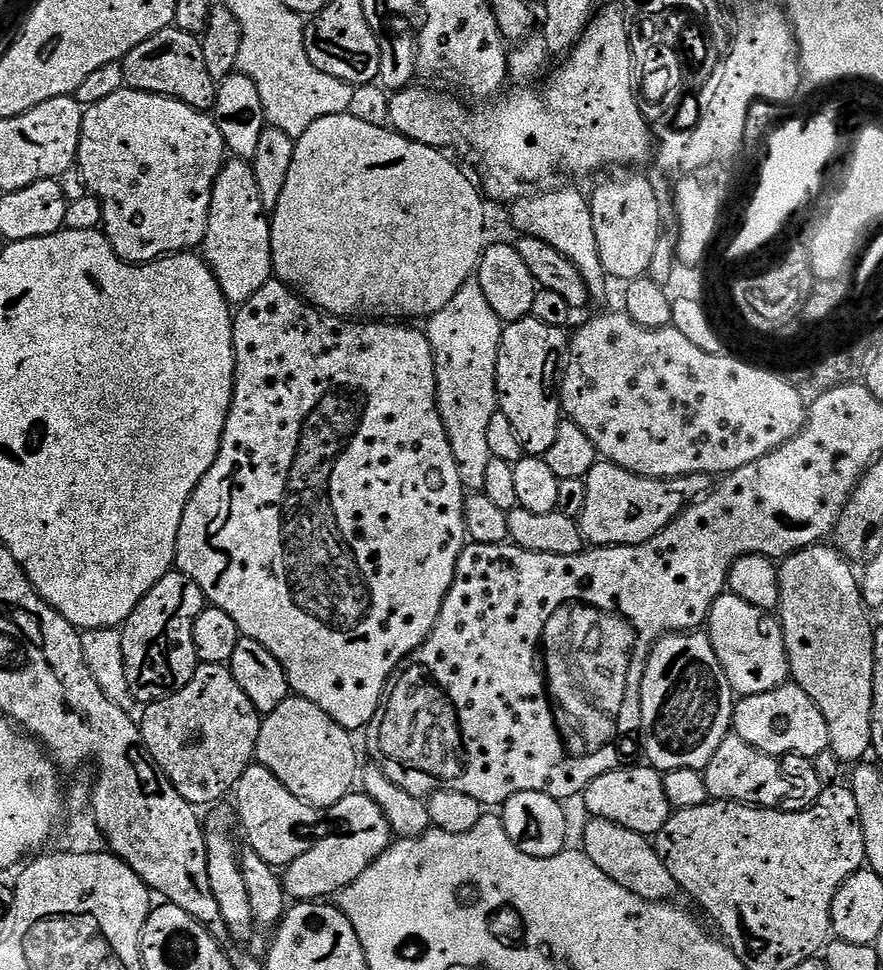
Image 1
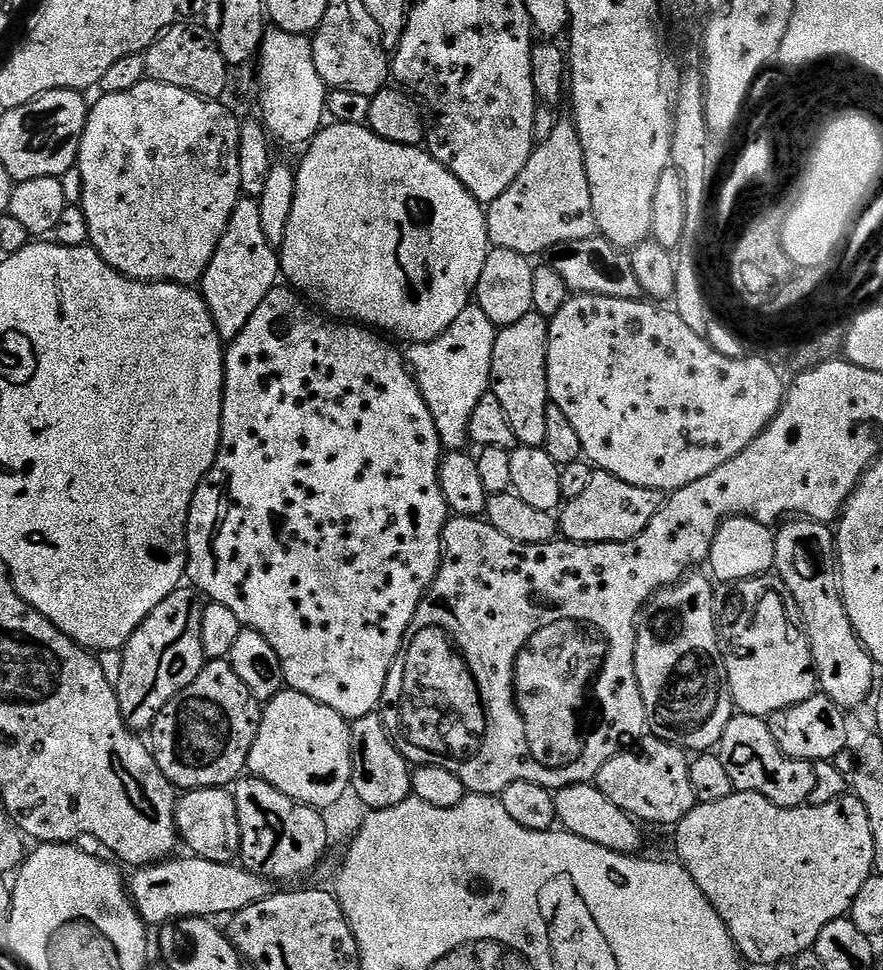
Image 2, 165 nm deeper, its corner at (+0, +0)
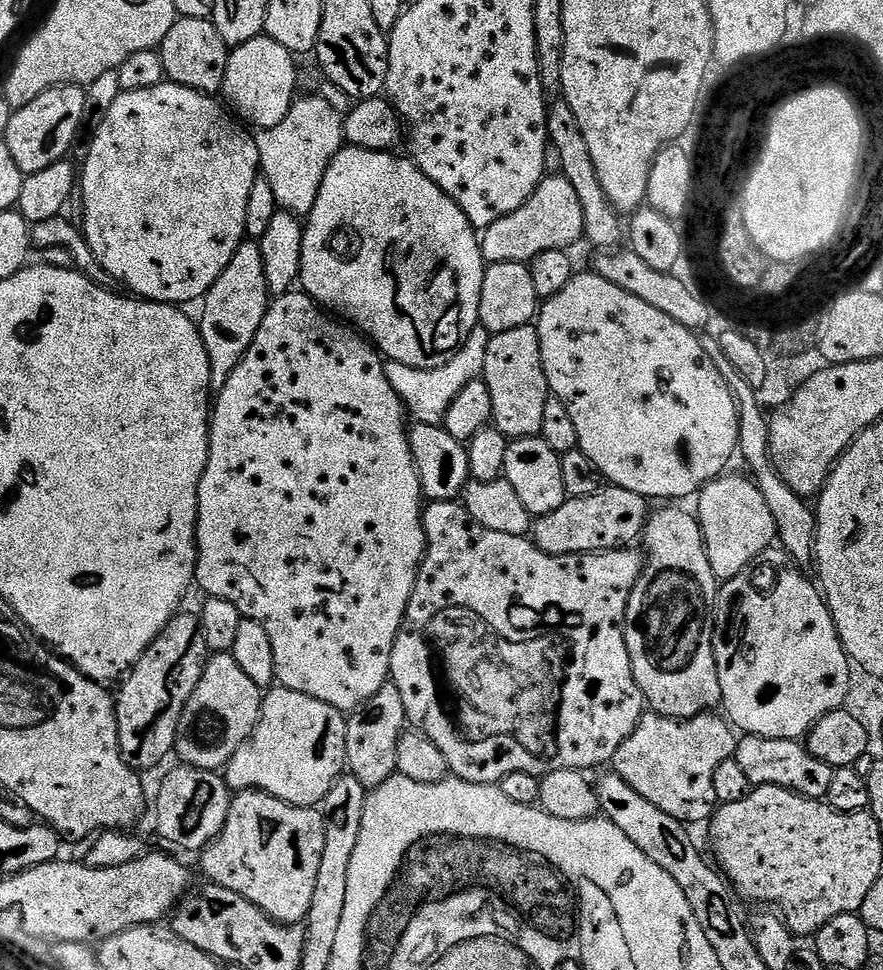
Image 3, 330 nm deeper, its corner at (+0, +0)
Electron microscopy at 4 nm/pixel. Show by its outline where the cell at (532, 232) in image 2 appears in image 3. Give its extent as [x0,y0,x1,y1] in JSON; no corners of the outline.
[480,174,583,265]

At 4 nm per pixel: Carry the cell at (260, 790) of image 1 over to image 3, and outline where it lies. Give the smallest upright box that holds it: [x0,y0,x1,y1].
[199,790,325,925]

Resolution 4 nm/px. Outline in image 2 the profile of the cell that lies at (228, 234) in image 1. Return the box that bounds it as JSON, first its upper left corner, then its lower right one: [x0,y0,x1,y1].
[198,198,281,342]

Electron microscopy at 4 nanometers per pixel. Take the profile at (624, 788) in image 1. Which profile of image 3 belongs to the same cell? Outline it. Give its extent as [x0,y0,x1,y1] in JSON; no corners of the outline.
[610,714,737,820]

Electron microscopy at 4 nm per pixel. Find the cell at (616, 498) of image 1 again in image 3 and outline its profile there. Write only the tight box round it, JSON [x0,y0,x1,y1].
[530,486,650,556]

